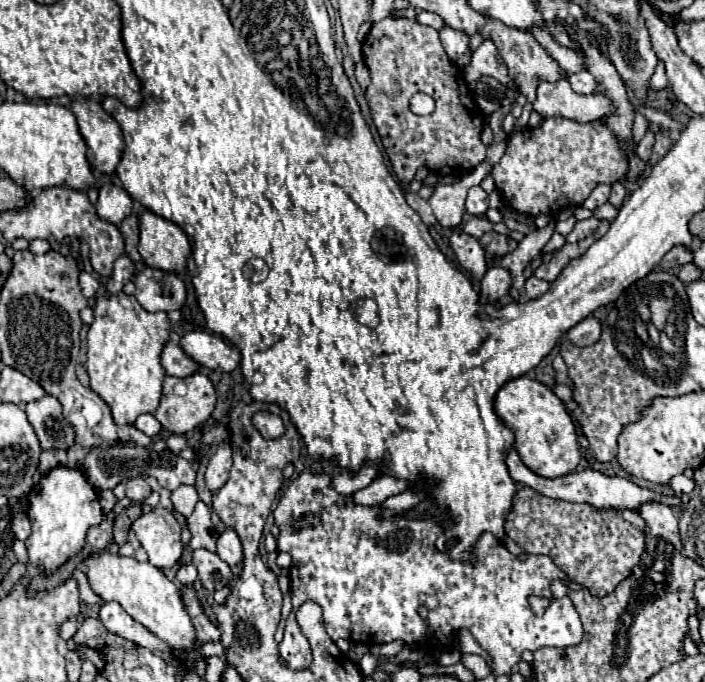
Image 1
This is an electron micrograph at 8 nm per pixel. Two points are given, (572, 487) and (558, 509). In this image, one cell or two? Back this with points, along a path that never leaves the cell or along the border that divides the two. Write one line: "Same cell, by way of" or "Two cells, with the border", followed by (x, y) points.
Two cells, with the border (518, 485), (528, 486), (535, 490), (535, 492), (554, 499), (587, 503), (597, 508), (637, 511)

